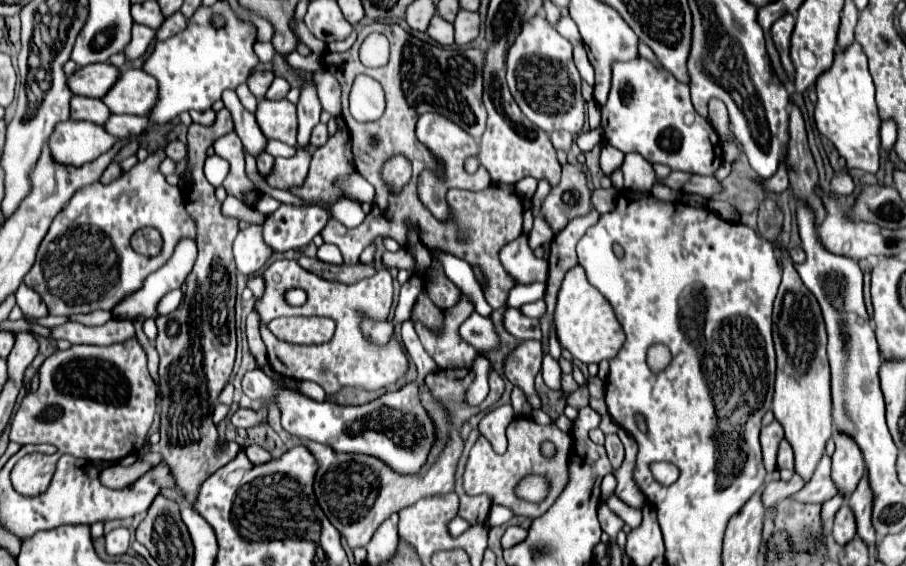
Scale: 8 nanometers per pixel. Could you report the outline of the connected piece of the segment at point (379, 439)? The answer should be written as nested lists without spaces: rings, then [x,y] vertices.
[[[406,320],[401,326],[401,340],[406,350],[410,350],[410,358],[418,366],[418,380],[406,384],[398,392],[384,392],[372,402],[360,404],[360,406],[340,406],[334,402],[316,402],[308,396],[304,396],[298,388],[292,388],[282,378],[272,378],[264,374],[260,368],[246,372],[242,378],[242,392],[250,400],[264,400],[268,404],[274,404],[280,410],[282,428],[290,432],[292,436],[298,436],[300,440],[308,438],[320,444],[326,444],[334,448],[336,452],[362,452],[378,456],[380,460],[386,460],[390,468],[396,472],[420,472],[422,464],[426,462],[428,450],[434,442],[434,426],[428,414],[424,412],[418,388],[424,382],[424,376],[430,372],[436,372],[438,366],[430,356],[424,352],[414,324]]]

